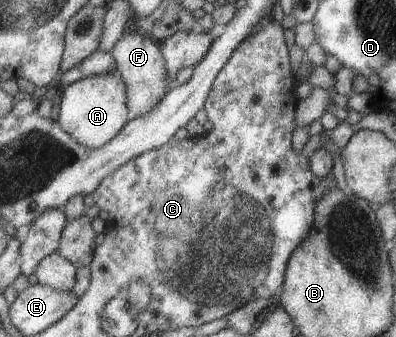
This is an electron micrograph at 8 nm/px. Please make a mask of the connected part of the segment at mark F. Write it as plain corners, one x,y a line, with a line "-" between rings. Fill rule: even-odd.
125,30
111,47
110,53
115,61
115,68
119,70
124,82
129,117
141,118
143,114
149,114
153,106
157,106
157,102
172,87
165,74
165,60
159,43
141,31
128,32

